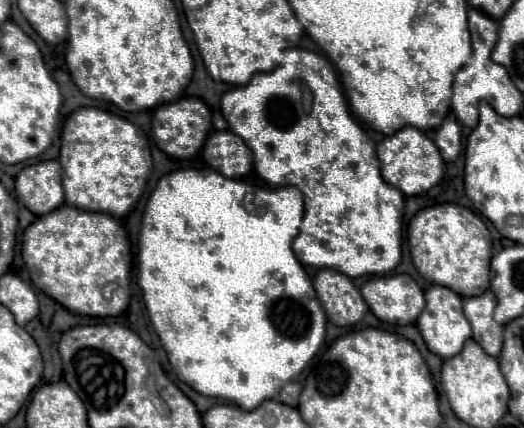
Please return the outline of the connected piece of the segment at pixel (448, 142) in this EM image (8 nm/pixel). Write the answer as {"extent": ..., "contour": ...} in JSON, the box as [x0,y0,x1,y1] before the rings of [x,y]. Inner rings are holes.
{"extent":[434,118,462,162],"contour":[[[446,118],[434,136],[434,144],[438,146],[442,158],[452,162],[458,158],[462,150],[462,130],[454,118]]]}

